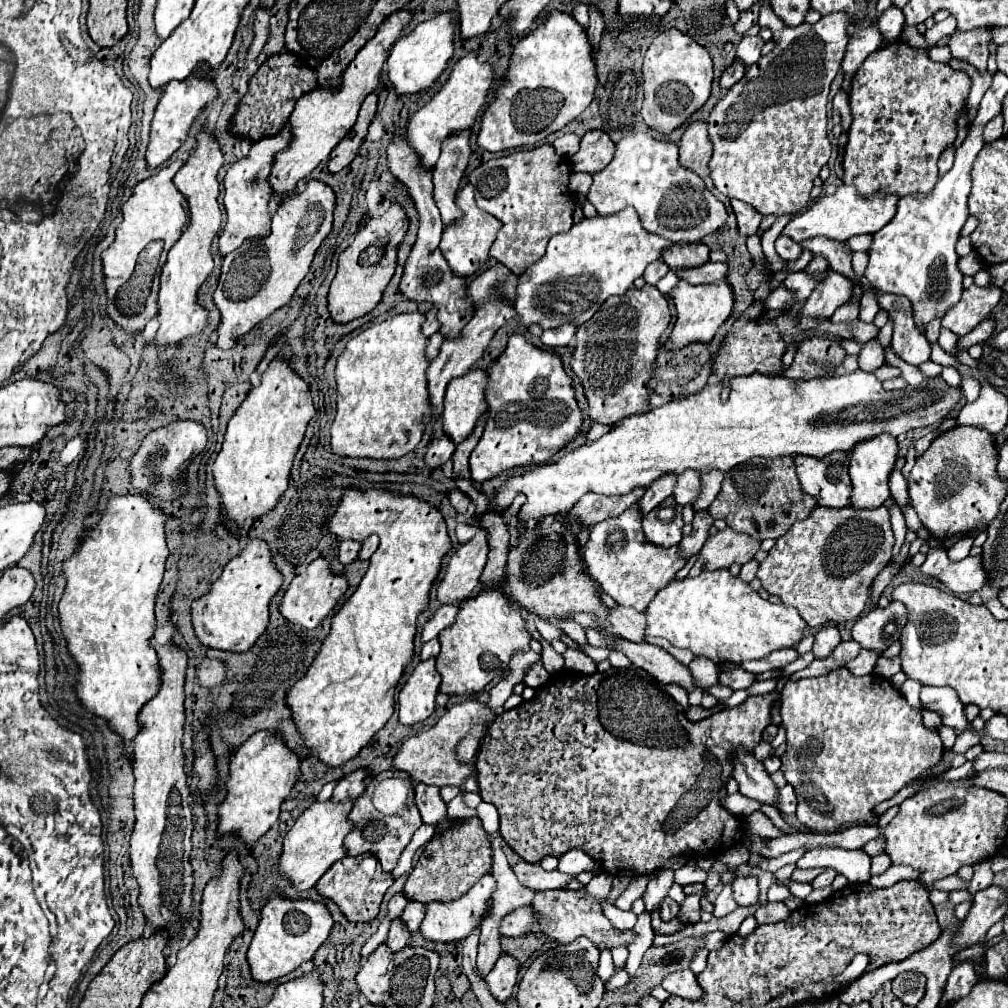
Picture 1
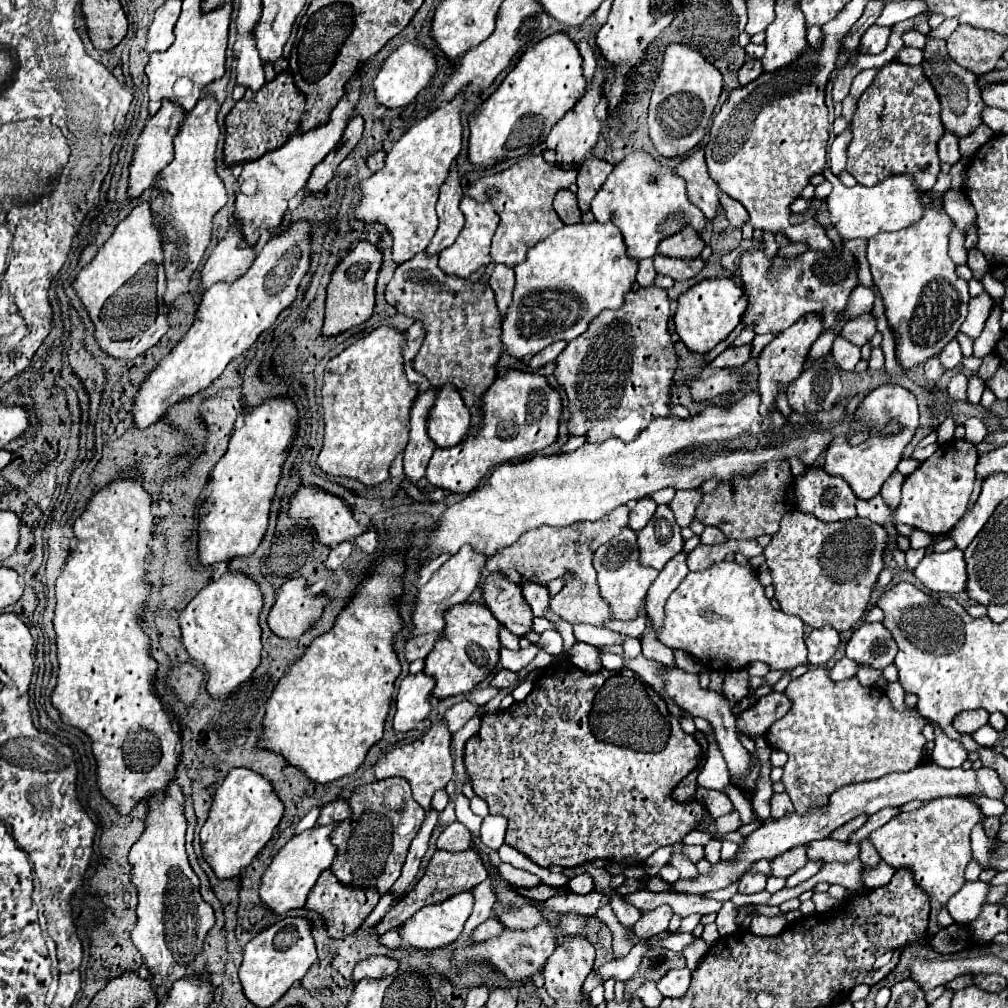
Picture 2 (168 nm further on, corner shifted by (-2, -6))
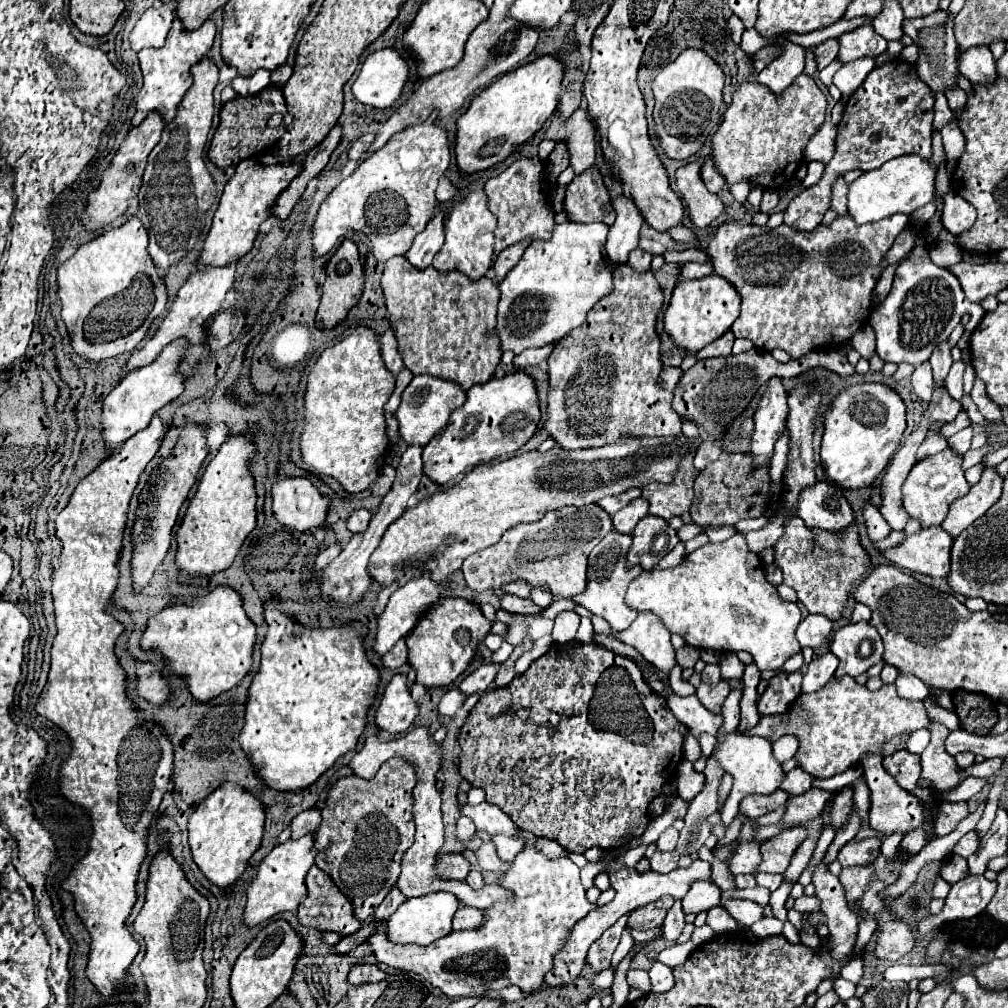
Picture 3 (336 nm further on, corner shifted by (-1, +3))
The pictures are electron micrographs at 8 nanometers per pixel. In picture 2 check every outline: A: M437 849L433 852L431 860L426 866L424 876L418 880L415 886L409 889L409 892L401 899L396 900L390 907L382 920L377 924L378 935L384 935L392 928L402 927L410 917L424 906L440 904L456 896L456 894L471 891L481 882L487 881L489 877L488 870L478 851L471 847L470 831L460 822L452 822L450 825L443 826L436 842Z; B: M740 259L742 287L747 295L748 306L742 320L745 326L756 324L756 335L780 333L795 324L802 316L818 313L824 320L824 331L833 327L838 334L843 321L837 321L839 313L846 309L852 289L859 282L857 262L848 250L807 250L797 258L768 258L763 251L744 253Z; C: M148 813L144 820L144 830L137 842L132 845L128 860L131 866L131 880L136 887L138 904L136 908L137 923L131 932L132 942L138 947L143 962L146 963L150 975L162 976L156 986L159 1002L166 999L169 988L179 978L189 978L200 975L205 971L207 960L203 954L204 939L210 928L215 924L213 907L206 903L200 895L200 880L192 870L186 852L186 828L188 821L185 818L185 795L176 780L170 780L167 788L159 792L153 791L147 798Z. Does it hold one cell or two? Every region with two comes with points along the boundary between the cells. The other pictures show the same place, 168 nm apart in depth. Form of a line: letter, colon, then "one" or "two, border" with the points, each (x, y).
A: two, border (471, 847), (460, 851), (437, 849)
B: one
C: one

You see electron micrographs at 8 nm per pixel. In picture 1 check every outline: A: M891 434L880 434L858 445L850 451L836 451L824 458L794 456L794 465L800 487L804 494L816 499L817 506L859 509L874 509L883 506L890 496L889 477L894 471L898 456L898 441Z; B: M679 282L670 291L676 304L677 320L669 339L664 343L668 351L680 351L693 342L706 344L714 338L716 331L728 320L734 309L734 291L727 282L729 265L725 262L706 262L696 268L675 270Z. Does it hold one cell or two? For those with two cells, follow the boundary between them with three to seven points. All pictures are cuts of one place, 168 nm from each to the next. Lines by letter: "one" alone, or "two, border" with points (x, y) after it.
A: two, border (847, 451), (847, 474), (851, 481), (851, 494), (849, 497), (851, 505)
B: two, border (679, 279), (681, 278), (691, 284), (719, 280), (726, 281)

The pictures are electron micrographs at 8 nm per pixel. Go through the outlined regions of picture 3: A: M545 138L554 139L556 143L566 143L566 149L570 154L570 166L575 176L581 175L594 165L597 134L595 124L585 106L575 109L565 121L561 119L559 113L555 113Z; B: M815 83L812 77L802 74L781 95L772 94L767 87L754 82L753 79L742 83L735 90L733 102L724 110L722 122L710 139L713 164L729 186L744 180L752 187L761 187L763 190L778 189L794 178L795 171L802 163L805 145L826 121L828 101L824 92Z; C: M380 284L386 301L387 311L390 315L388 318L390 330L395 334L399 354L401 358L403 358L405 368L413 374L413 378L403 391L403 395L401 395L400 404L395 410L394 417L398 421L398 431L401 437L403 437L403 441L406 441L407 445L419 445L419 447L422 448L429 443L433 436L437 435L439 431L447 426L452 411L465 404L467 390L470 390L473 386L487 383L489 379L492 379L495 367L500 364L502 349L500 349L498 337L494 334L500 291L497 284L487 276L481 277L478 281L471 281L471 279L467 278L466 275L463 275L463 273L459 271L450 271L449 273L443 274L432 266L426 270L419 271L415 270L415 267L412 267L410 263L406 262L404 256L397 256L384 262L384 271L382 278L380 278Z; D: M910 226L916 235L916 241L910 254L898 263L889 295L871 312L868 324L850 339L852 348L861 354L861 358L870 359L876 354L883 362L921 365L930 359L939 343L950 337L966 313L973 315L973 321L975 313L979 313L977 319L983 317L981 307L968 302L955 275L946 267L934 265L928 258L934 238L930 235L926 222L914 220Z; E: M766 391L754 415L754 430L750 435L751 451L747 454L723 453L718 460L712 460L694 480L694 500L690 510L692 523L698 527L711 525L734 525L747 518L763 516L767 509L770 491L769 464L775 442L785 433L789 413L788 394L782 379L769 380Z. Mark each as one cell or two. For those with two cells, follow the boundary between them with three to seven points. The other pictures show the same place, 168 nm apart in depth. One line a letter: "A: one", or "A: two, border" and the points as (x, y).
A: one
B: one
C: two, border (413, 376), (426, 373), (435, 377), (445, 378), (456, 382), (466, 391)
D: two, border (868, 323), (875, 335), (876, 353)
E: two, border (749, 453), (753, 467), (767, 467)

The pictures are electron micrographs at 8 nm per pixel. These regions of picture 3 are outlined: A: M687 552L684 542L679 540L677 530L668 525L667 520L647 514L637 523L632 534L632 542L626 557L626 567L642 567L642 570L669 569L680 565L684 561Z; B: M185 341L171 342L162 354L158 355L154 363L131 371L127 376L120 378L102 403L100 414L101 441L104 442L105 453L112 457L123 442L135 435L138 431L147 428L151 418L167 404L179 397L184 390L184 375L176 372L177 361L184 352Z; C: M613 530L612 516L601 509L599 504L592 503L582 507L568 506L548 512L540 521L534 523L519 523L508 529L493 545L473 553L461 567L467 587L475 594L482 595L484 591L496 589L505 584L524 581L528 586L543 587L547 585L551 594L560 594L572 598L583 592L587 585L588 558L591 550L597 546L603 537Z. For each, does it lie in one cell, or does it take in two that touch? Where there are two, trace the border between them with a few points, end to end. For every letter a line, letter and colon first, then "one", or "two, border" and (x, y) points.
A: two, border (680, 541), (666, 555), (653, 569)
B: one
C: one

